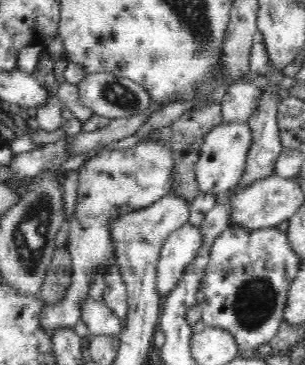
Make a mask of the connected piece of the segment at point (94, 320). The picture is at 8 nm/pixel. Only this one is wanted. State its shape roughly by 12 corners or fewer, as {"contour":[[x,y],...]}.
{"contour":[[87,295],[79,305],[88,335],[119,335],[119,320]]}

